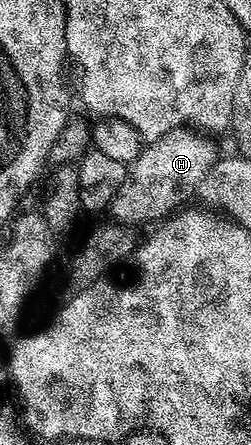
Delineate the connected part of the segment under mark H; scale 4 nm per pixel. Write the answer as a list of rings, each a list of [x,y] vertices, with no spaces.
[[[180,127],[144,144],[137,159],[128,168],[125,183],[121,183],[121,191],[117,191],[111,200],[109,213],[115,216],[112,218],[124,227],[150,226],[182,210],[187,203],[183,201],[196,196],[199,184],[217,160],[214,143],[202,135],[207,136],[194,128]]]

